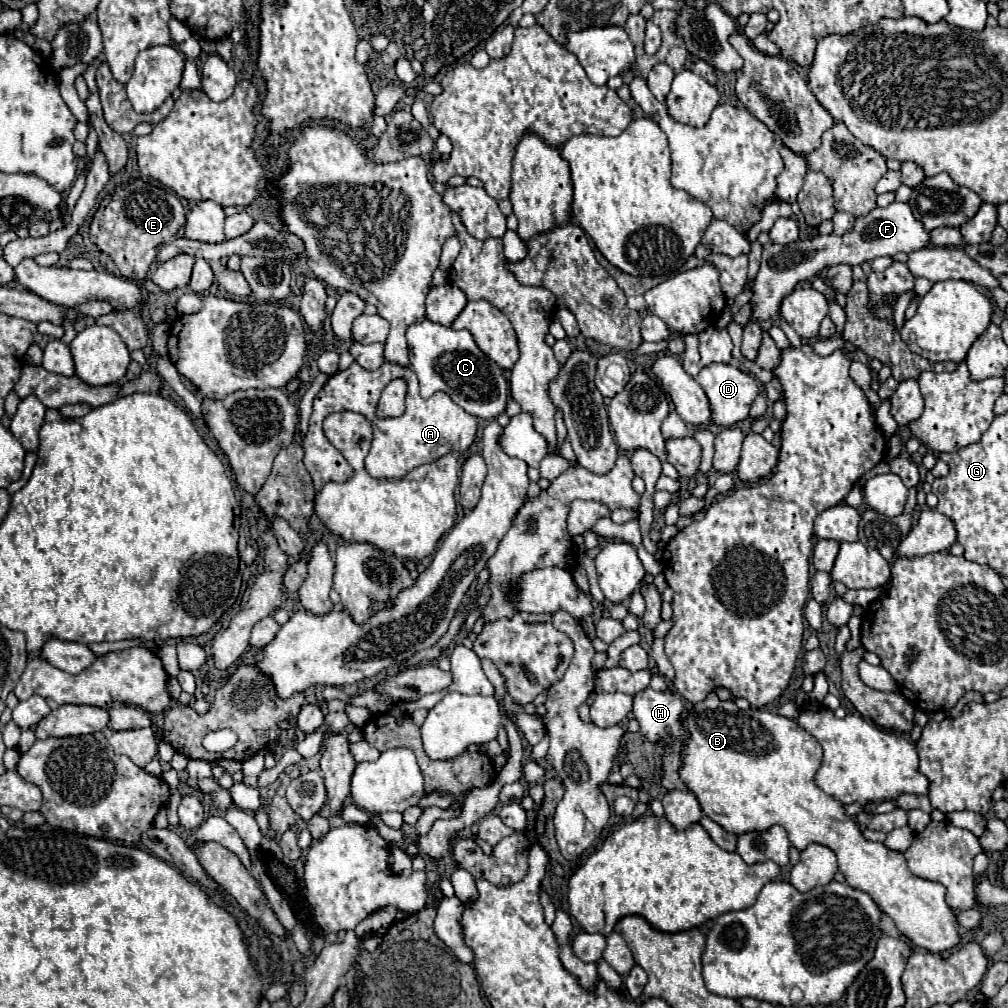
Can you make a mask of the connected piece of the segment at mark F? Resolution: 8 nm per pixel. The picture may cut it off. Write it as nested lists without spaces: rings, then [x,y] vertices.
[[[898,201],[890,203],[884,209],[876,207],[866,217],[856,219],[852,231],[842,237],[832,233],[832,235],[818,235],[818,237],[806,239],[806,241],[794,241],[790,245],[768,243],[768,245],[764,245],[762,265],[756,275],[756,283],[754,283],[752,301],[756,303],[756,307],[754,307],[752,317],[758,321],[766,321],[766,319],[778,315],[782,299],[800,281],[806,281],[806,279],[818,275],[826,267],[840,265],[840,263],[860,265],[864,261],[872,261],[874,257],[882,257],[882,255],[892,257],[900,251],[912,253],[912,251],[924,249],[928,245],[930,245],[930,231],[926,231],[924,225],[920,225],[920,221],[916,221],[908,203],[898,203]]]

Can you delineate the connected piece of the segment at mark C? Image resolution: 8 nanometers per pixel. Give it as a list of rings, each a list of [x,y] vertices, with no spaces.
[[[424,319],[406,331],[406,339],[410,349],[410,369],[418,375],[420,395],[424,399],[442,391],[474,417],[494,419],[504,413],[508,401],[504,371],[478,349],[470,331],[454,331],[452,327]]]

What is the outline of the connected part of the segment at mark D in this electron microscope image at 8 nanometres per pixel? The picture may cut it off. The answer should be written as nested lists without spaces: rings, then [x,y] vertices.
[[[712,363],[712,365],[704,367],[696,375],[696,381],[700,383],[704,393],[708,395],[708,401],[710,401],[716,425],[730,427],[730,425],[738,423],[738,421],[748,419],[750,405],[752,405],[754,397],[758,395],[758,383],[756,383],[756,379],[752,375],[746,375],[738,367],[732,367],[728,363]]]

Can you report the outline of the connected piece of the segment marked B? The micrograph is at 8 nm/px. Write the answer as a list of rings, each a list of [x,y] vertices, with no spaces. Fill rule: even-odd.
[[[710,695],[706,701],[690,709],[688,731],[690,741],[682,751],[684,763],[680,769],[680,779],[696,795],[702,811],[712,821],[716,821],[720,827],[724,827],[728,833],[736,837],[740,833],[764,831],[772,825],[780,825],[786,829],[790,843],[798,851],[804,851],[810,843],[826,845],[836,853],[838,869],[846,877],[846,883],[854,889],[868,893],[876,901],[876,905],[888,917],[892,917],[898,931],[906,935],[916,947],[928,949],[930,953],[942,953],[958,945],[958,923],[952,909],[944,901],[946,887],[912,875],[906,867],[906,859],[902,853],[886,849],[884,843],[872,843],[864,839],[858,823],[844,813],[844,805],[840,805],[840,801],[816,787],[814,777],[822,765],[822,749],[820,743],[794,719],[770,713],[768,709],[740,711],[736,703],[720,701],[716,695]]]

